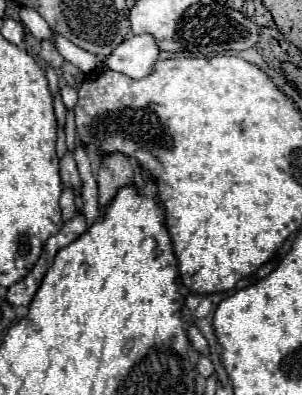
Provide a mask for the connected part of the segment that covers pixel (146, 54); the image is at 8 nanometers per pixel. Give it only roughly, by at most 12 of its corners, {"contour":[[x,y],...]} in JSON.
{"contour":[[152,35],[126,37],[104,59],[132,79],[154,71],[160,49]]}

